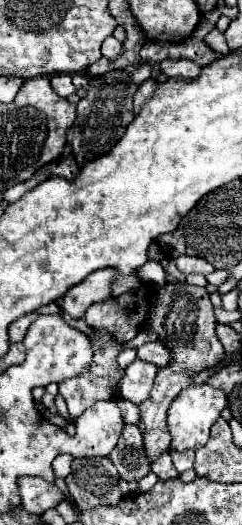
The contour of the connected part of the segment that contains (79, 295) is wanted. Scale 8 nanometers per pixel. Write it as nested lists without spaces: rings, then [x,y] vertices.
[[[102,269],[98,273],[92,273],[90,277],[86,277],[86,281],[74,285],[64,297],[58,299],[62,311],[70,313],[72,317],[82,317],[92,303],[102,303],[112,299],[110,285],[118,277],[120,273],[114,273],[112,269]]]

